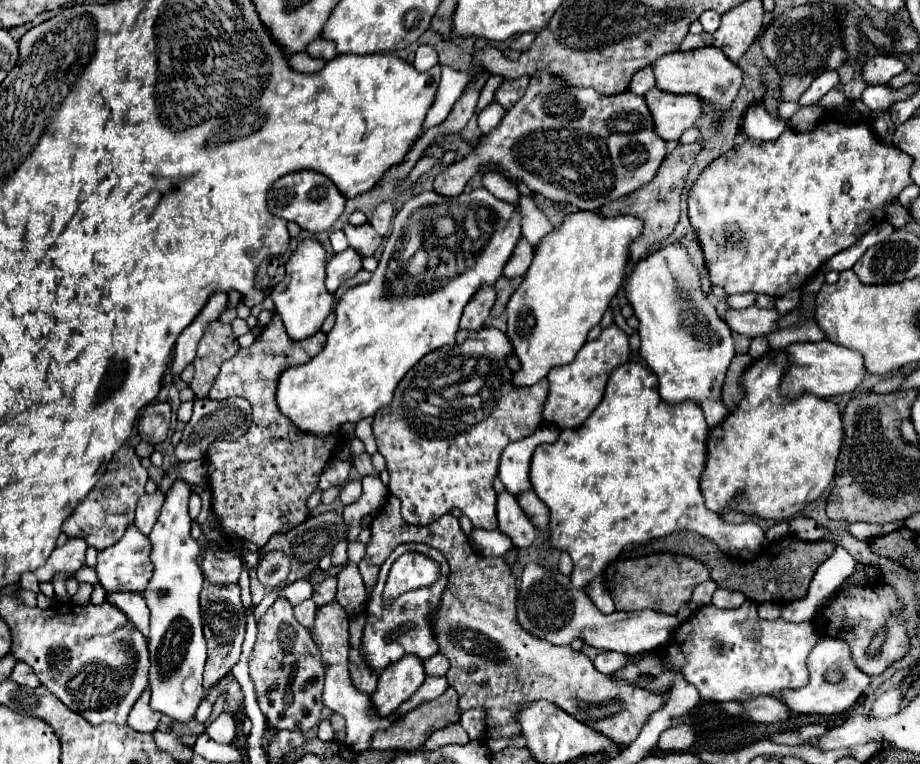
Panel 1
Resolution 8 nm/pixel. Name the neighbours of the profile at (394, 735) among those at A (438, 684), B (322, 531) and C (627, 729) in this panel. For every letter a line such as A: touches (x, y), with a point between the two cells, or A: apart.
A: touches (422, 703)
B: apart
C: touches (457, 697)

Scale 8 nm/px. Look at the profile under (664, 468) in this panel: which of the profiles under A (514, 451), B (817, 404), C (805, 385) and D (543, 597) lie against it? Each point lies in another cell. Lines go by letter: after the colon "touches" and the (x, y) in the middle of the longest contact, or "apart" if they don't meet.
A: touches (533, 454)
B: touches (701, 476)
C: apart
D: touches (573, 584)

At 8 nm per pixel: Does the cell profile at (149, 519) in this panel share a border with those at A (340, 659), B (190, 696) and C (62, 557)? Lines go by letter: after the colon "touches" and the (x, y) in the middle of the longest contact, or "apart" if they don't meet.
A: apart
B: touches (158, 515)
C: apart

